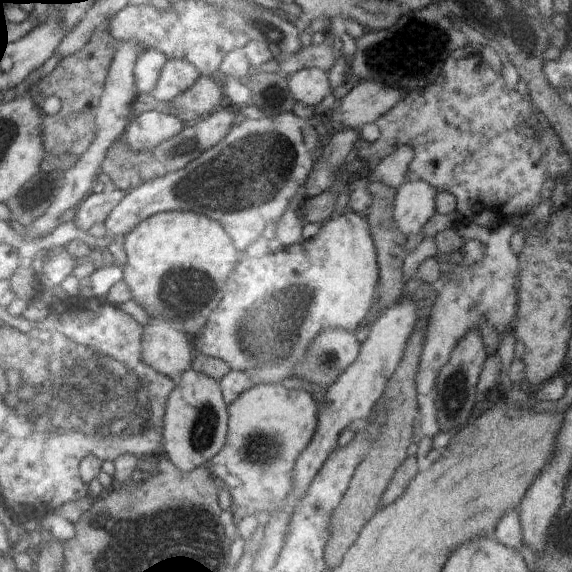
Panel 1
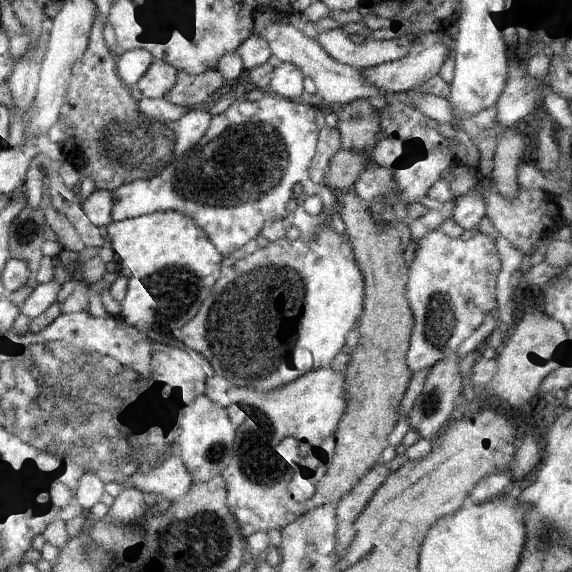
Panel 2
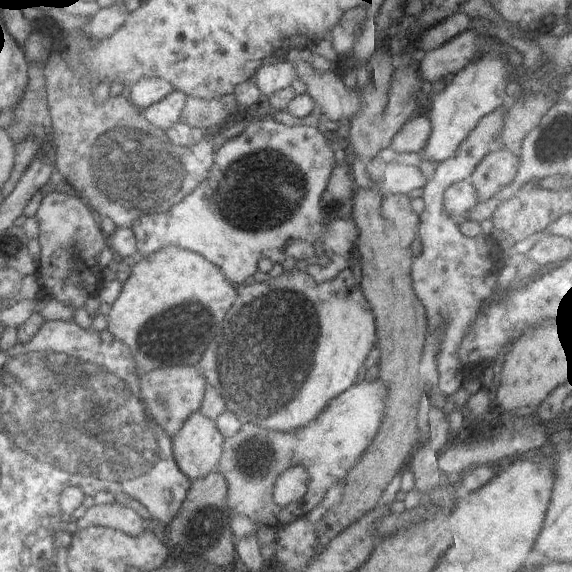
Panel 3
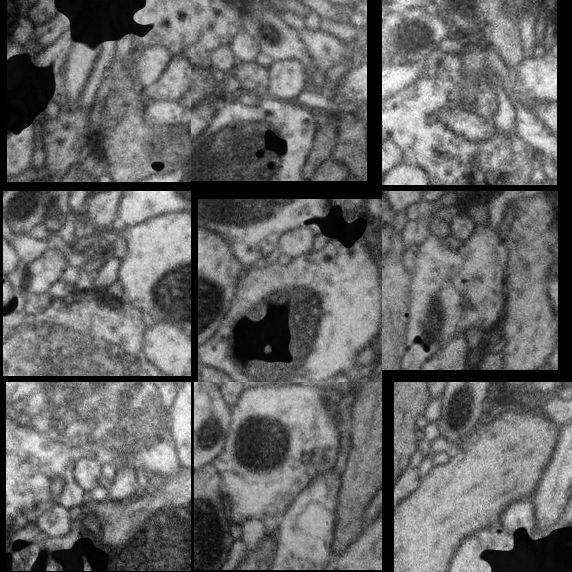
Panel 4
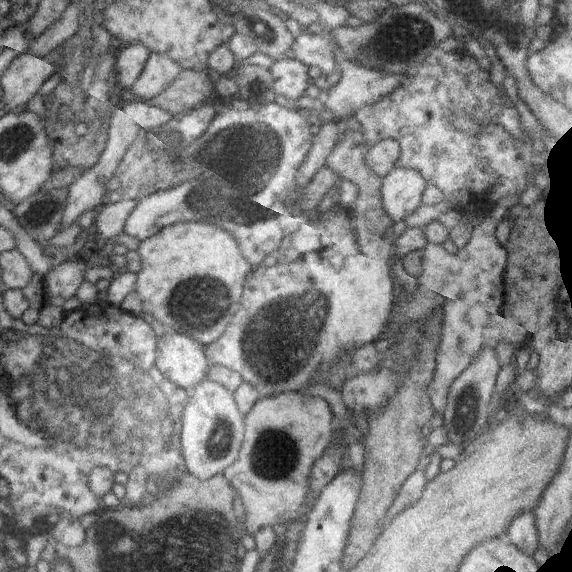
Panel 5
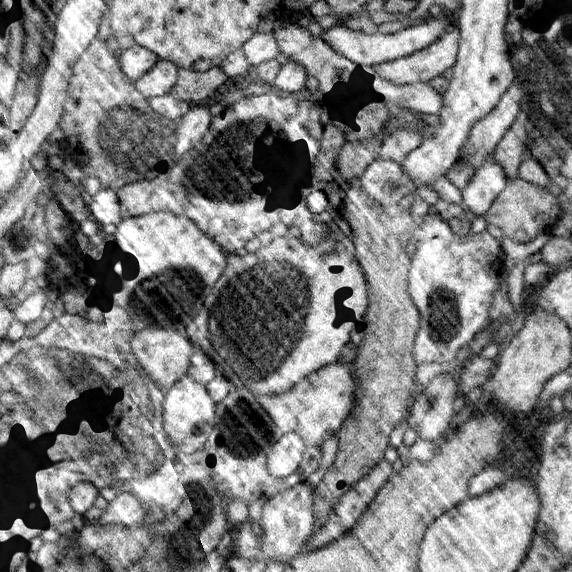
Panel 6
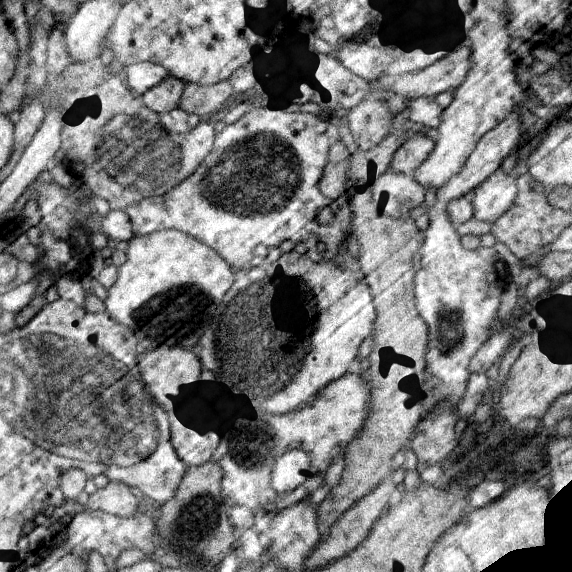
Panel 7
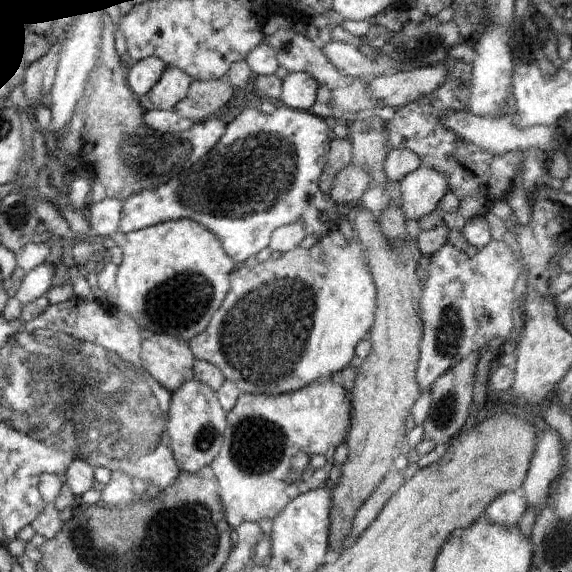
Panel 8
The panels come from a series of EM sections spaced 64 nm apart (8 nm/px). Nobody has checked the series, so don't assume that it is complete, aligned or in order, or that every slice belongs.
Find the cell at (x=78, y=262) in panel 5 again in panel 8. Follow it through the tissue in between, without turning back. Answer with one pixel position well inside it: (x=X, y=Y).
(x=37, y=283)

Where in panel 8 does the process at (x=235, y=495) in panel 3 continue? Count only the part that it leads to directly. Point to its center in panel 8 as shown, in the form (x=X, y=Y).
(x=264, y=432)

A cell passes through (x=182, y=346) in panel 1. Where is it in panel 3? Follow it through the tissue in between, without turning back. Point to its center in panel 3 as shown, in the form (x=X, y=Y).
(x=172, y=394)

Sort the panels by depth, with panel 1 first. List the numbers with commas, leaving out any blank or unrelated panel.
1, 5, 4, 8, 2, 6, 7, 3

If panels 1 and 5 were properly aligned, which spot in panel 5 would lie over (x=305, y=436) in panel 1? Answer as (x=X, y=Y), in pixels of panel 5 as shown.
(x=320, y=444)

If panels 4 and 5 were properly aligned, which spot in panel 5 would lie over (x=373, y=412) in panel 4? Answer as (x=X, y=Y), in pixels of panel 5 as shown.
(x=385, y=423)

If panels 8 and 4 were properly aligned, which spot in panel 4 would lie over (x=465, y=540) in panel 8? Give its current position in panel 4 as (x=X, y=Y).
(x=477, y=541)

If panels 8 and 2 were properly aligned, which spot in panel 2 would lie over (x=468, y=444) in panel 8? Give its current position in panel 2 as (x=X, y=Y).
(x=457, y=433)

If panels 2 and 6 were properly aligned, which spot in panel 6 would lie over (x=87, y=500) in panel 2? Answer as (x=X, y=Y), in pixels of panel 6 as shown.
(x=83, y=504)

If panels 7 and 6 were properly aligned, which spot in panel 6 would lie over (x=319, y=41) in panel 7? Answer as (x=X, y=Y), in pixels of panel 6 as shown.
(x=312, y=26)

